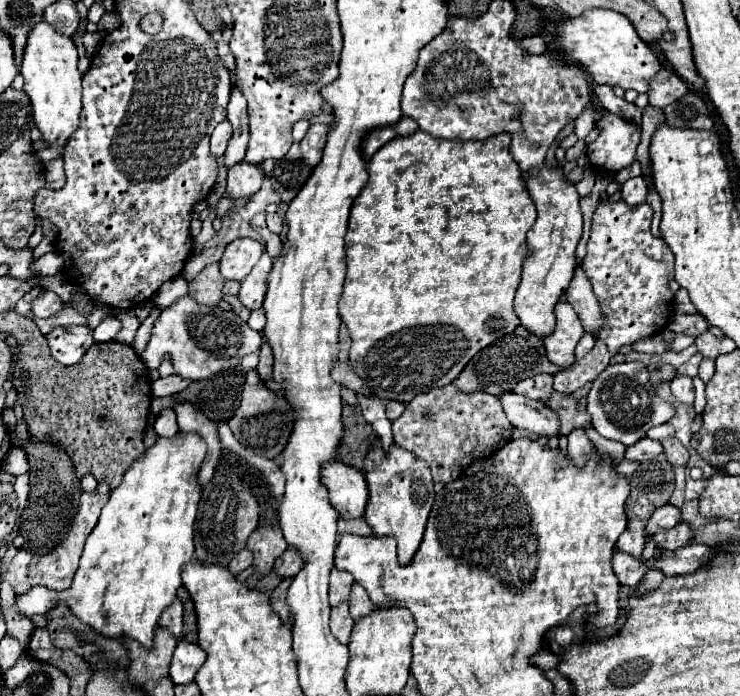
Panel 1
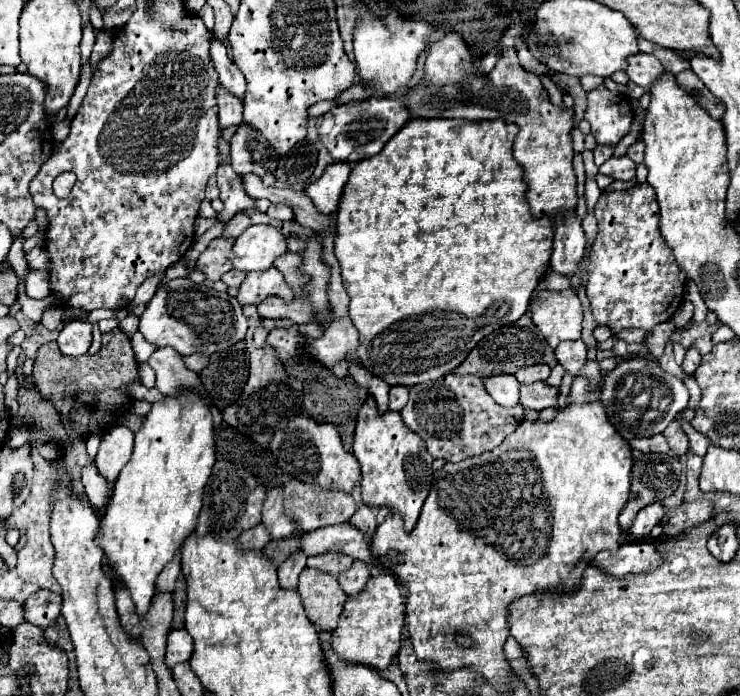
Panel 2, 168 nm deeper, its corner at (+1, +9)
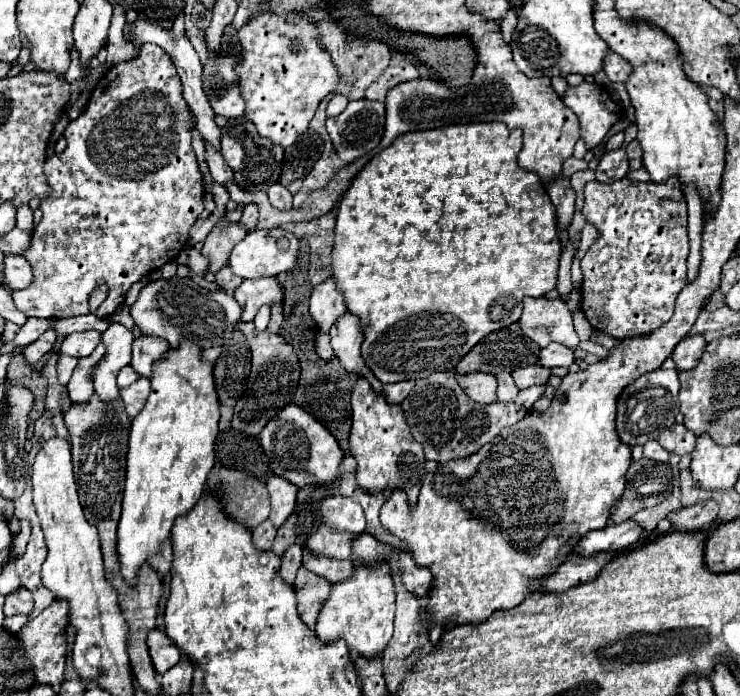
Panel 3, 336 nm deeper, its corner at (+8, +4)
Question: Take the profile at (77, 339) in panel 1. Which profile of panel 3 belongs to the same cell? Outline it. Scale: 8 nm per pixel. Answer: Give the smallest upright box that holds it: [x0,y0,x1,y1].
[61,331,101,357]

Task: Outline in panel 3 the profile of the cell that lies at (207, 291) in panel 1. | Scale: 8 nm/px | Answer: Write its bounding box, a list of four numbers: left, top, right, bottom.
[201,217,247,273]

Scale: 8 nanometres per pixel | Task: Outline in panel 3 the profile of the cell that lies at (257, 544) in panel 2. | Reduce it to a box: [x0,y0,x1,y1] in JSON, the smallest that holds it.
[253,519,277,549]

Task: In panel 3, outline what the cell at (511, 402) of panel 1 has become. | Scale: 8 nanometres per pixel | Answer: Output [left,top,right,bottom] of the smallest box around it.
[453,373,497,403]

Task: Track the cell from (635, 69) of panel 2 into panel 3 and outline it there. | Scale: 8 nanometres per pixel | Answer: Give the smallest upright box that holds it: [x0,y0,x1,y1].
[603,51,631,83]

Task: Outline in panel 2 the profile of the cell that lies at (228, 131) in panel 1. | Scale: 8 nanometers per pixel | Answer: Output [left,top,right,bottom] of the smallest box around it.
[218,88,242,128]

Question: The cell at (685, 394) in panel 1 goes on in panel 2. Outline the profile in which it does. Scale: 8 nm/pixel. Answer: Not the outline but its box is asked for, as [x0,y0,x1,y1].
[682,348,702,376]

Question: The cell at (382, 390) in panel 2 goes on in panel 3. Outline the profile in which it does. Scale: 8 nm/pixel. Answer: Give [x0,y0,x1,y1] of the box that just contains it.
[329,311,383,393]

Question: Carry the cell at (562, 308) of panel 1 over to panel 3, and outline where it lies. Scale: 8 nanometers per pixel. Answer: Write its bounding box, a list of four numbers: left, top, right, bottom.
[519,297,579,349]

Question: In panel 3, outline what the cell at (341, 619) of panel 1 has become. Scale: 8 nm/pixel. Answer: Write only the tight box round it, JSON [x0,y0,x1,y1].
[293,567,331,629]

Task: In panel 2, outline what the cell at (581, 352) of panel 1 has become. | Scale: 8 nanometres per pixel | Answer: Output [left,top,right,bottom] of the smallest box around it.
[556,340,586,378]

